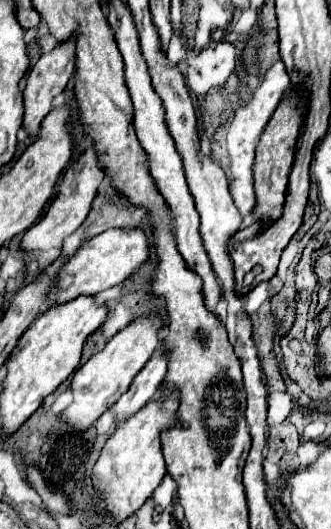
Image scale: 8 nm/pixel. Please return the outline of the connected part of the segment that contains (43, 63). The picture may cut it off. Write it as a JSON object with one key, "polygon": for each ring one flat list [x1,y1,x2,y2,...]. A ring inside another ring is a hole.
{"polygon":[[70,39,64,45,56,45,54,51,42,55,36,65,32,67,28,79,26,79,26,87,24,87,24,131,28,133,28,137,36,137,40,131,40,123,42,119,52,111,52,99,56,95,60,95,66,87,66,83,70,81,72,73,74,73,74,41]]}

